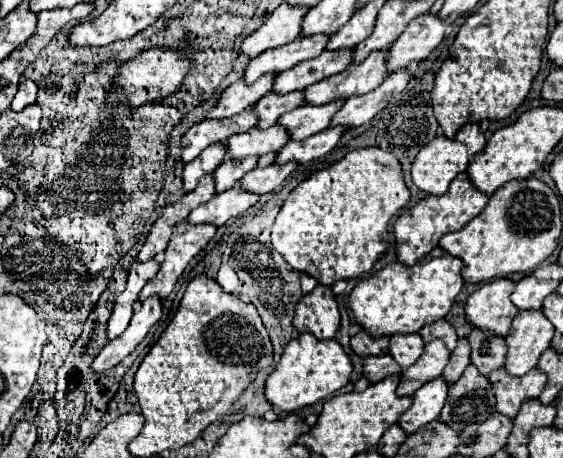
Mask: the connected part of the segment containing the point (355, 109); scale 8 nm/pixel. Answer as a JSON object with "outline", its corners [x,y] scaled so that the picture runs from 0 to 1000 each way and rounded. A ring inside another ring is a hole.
{"outline":[[[705,153],[684,170],[677,188],[659,197],[655,205],[645,205],[641,214],[616,214],[613,231],[595,249],[588,275],[641,275],[652,271],[670,245],[677,245],[691,218],[716,201],[726,183],[730,157],[726,153]]]}

